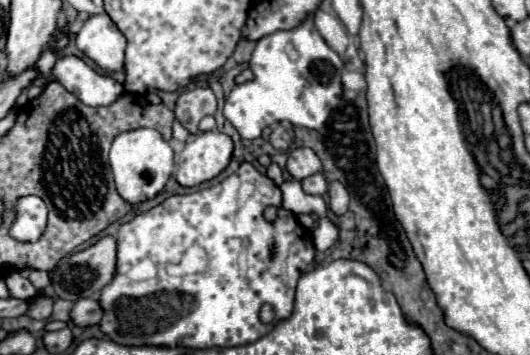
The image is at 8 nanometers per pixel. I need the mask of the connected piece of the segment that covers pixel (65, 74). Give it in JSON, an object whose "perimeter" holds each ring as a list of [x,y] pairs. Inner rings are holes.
{"perimeter":[[[76,56],[58,58],[44,86],[32,86],[28,90],[28,98],[30,100],[38,98],[50,82],[60,82],[68,92],[80,98],[80,102],[84,102],[86,106],[110,106],[124,92],[124,86],[118,84],[114,78],[98,74],[84,60]]]}

